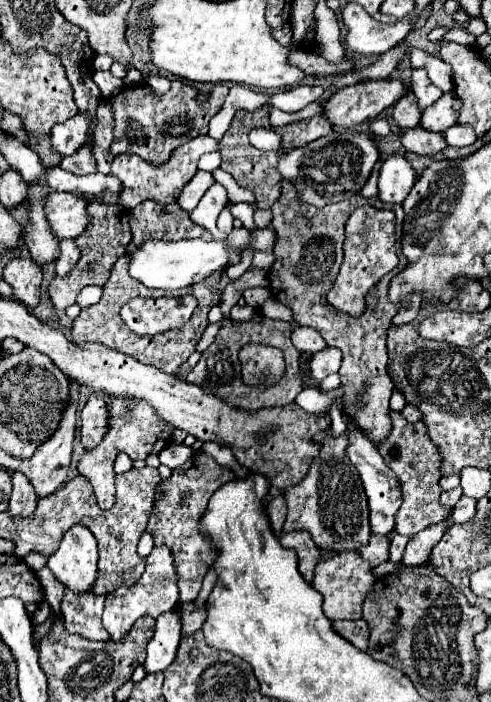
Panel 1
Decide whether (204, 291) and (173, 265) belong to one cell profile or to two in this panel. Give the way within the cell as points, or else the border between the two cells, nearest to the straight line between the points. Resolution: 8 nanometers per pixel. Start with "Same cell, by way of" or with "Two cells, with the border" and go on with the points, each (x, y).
Two cells, with the border (197, 284), (207, 279), (207, 277), (209, 277), (211, 273), (217, 272), (219, 269), (226, 270)

